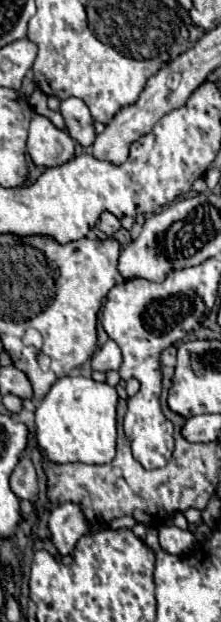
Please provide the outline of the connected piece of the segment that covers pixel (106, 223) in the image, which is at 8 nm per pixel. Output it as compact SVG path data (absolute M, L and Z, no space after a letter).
M103 213L101 215L101 221L99 221L99 229L107 235L107 237L113 237L119 229L121 229L121 223L117 217L113 217L111 213Z

